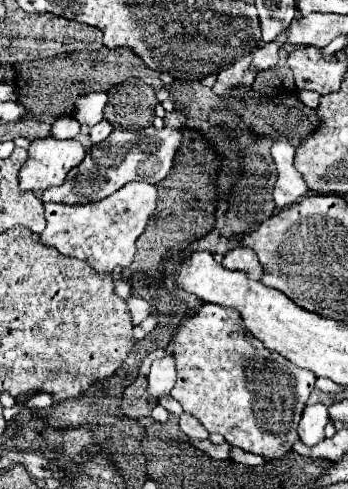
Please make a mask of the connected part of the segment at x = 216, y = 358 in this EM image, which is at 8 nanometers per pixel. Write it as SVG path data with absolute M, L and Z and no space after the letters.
M205 303L195 315L191 315L179 327L173 343L177 383L171 395L183 405L185 413L197 417L209 433L219 433L227 439L227 443L267 459L281 459L291 451L291 445L299 439L297 425L301 421L301 413L317 381L311 371L299 369L279 353L269 353L259 339L251 337L251 333L239 325L239 313L235 309L213 303Z

